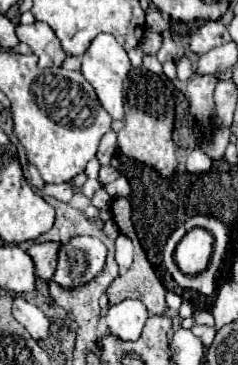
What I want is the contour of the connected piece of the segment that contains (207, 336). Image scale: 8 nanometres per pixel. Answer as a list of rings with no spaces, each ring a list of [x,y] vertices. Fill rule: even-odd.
[[[192,326],[192,332],[202,340],[202,344],[204,344],[206,348],[212,344],[214,334],[216,334],[216,330],[210,328],[210,326]]]

